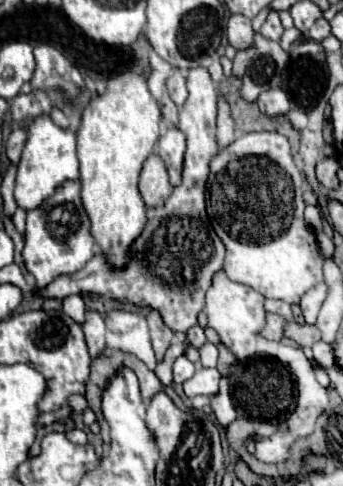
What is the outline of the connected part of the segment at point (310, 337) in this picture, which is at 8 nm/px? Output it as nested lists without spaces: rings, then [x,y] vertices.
[[[289,322],[285,336],[295,340],[299,346],[313,346],[315,342],[321,340],[321,332],[317,326],[309,326],[309,324],[297,324],[297,322]]]

